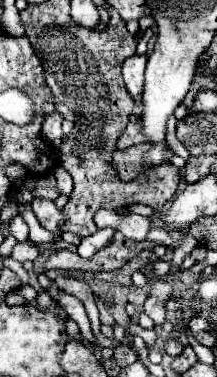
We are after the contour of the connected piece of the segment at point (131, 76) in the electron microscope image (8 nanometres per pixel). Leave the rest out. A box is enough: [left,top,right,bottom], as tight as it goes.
[123,55,147,99]

